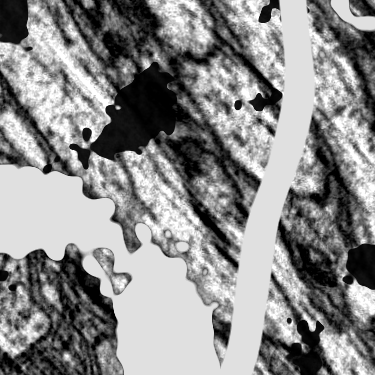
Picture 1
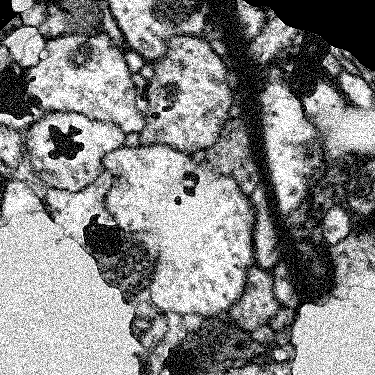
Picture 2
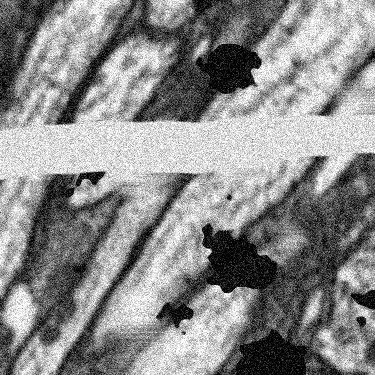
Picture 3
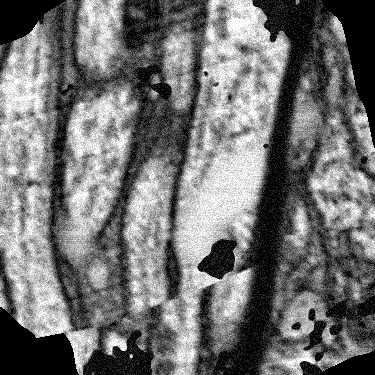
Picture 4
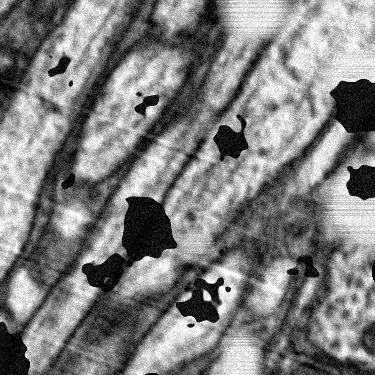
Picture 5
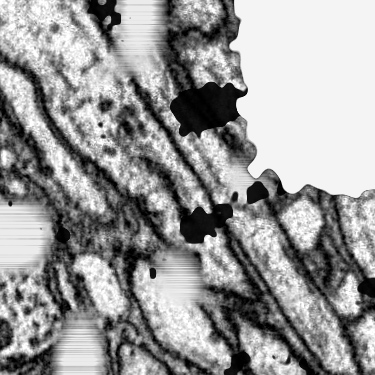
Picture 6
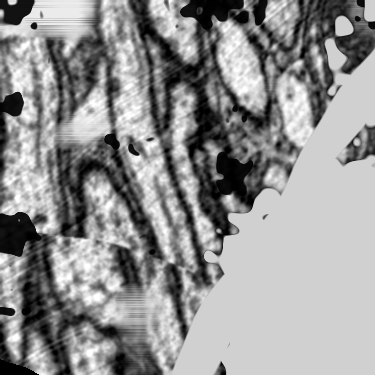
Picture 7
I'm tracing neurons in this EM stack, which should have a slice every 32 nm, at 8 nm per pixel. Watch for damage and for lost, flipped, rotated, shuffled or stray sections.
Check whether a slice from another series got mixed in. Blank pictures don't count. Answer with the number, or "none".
2

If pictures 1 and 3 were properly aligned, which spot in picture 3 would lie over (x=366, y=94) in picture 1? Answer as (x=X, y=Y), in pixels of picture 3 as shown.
(x=23, y=66)

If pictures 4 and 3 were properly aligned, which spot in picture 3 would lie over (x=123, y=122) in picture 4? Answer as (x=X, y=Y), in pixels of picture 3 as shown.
(x=158, y=69)

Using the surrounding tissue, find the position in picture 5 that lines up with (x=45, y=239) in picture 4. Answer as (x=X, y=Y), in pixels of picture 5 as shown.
(x=42, y=165)

